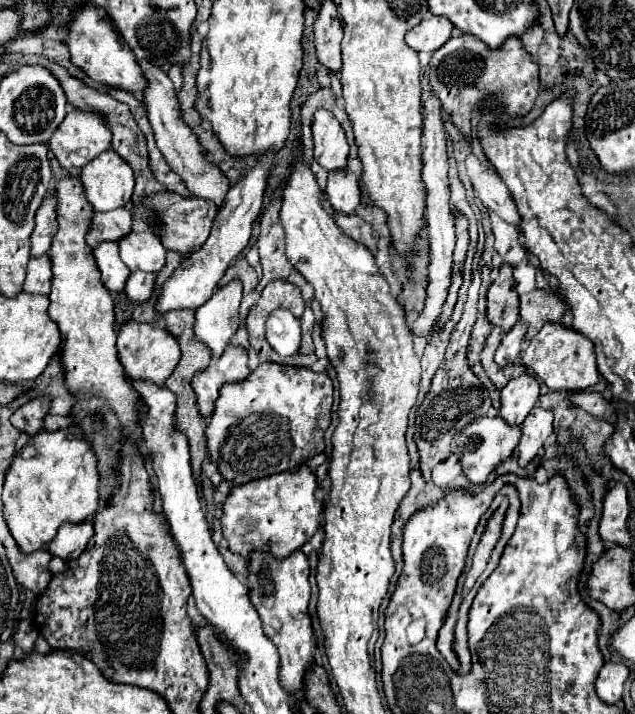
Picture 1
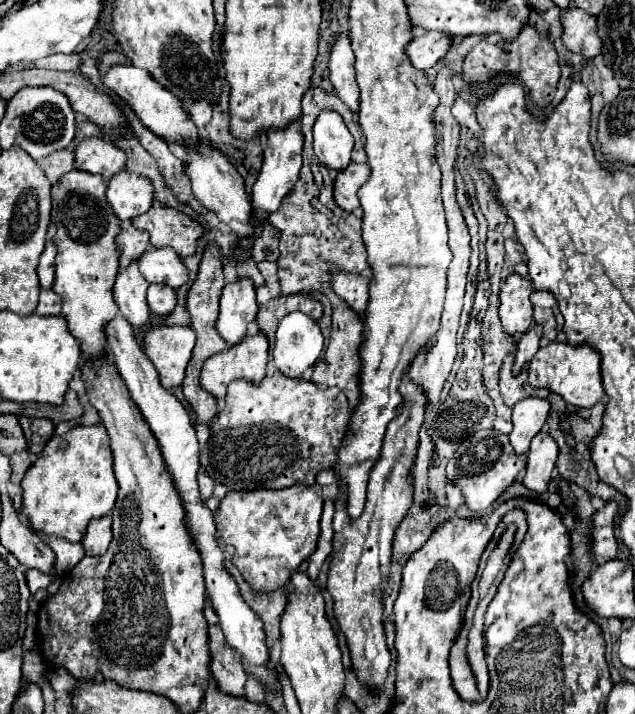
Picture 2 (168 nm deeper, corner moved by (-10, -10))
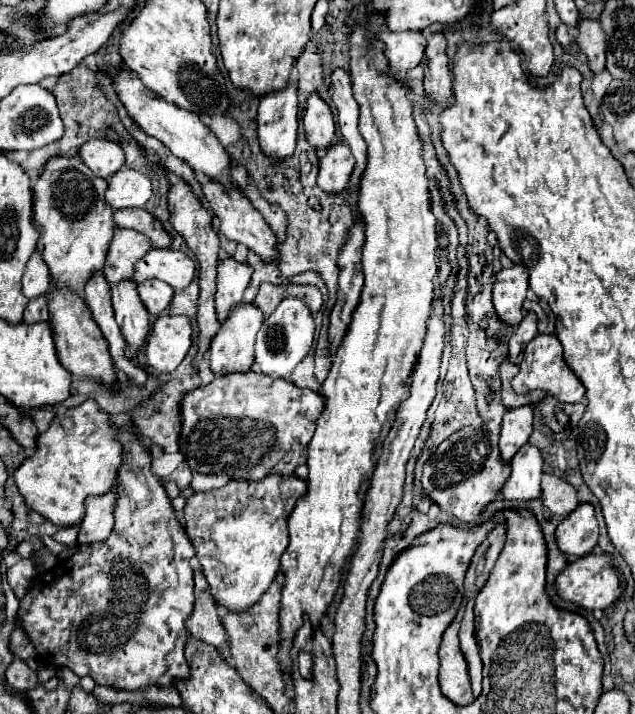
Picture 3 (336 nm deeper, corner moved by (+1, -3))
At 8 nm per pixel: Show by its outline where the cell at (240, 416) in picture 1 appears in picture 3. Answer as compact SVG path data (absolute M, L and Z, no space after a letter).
M247 371L215 377L209 385L185 393L179 407L179 451L195 473L229 473L235 479L257 481L273 473L293 475L297 465L307 463L307 445L315 433L317 417L323 413L323 397L311 389L295 387L287 379L273 379L269 375Z

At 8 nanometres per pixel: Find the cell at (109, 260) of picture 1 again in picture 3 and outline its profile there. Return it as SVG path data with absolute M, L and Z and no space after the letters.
M121 281L111 285L113 295L113 311L115 319L119 323L119 329L125 337L125 353L129 353L131 359L137 357L141 351L147 333L149 333L149 313L143 307L139 295L137 295L137 283L135 281Z

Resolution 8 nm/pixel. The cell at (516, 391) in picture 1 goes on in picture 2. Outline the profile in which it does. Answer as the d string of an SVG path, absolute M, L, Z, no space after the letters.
M528 396L514 404L512 408L512 424L514 430L510 432L510 444L518 454L526 454L530 440L540 432L550 412L550 402L544 398Z

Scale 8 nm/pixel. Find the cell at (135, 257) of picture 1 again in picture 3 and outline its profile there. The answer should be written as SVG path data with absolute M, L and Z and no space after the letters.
M151 249L135 269L135 283L161 279L175 291L185 289L195 277L195 261L175 249Z

